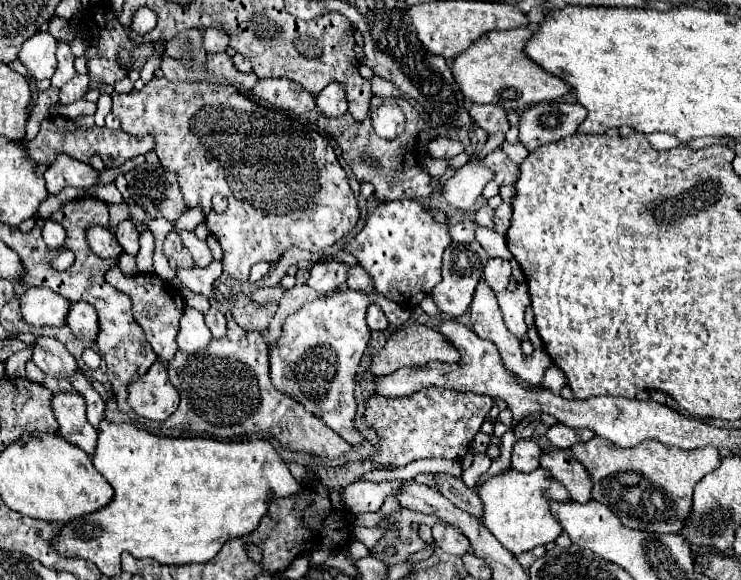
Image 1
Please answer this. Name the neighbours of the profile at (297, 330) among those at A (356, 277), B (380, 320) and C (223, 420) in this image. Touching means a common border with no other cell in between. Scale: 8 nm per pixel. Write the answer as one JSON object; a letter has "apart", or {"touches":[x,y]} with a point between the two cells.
{"A":{"touches":[360,290]},"B":{"touches":[366,315]},"C":{"touches":[301,403]}}

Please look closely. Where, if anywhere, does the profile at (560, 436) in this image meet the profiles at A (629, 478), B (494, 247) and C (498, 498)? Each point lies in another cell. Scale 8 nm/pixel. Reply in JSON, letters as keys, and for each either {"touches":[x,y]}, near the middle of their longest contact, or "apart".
{"A":{"touches":[575,443]},"B":"apart","C":"apart"}

